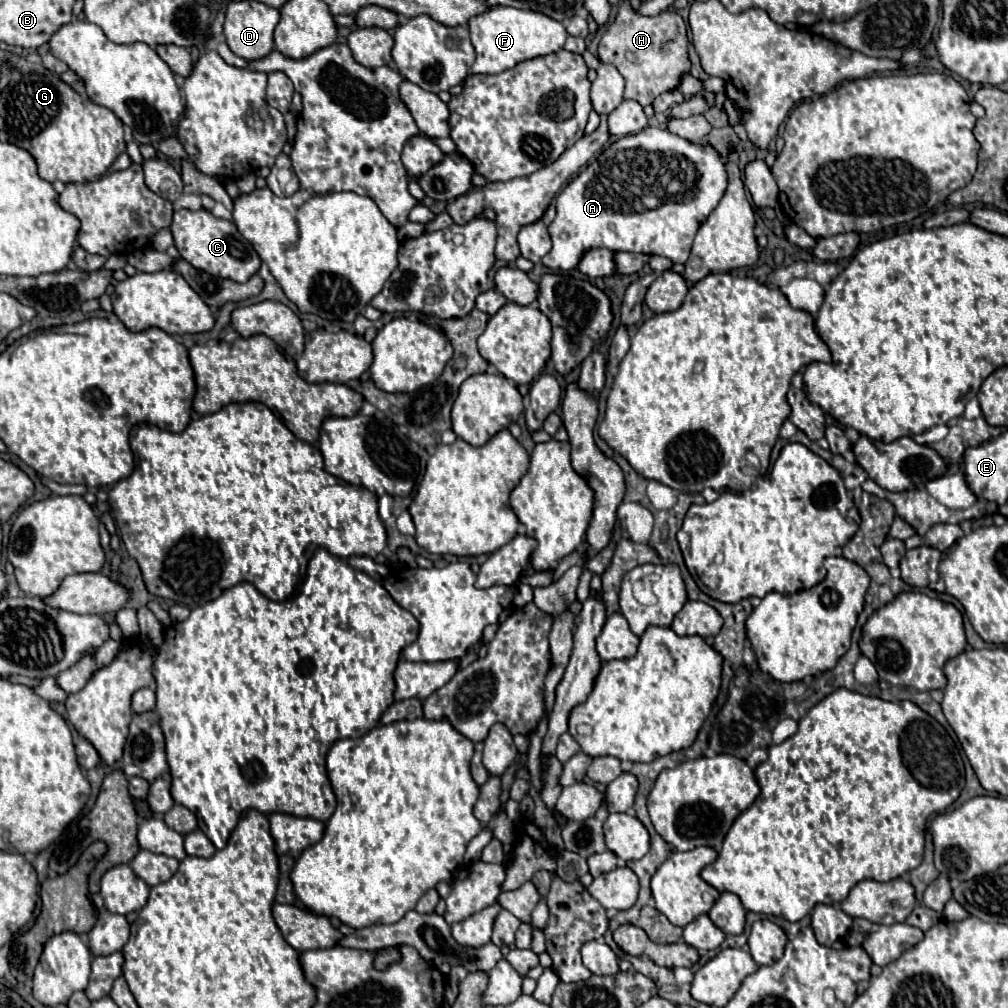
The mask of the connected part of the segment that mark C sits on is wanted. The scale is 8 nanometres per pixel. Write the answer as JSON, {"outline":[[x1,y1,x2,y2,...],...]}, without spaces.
{"outline":[[180,209,180,211,176,211,170,229,172,229,174,243,176,243,180,257,184,257,192,267,210,273,212,277,224,277,224,279,232,279,236,283,244,283,252,275,256,275,260,265,262,265,258,253,240,235,236,225,232,221,224,221,224,219,214,217,206,209,200,209,200,211]]}

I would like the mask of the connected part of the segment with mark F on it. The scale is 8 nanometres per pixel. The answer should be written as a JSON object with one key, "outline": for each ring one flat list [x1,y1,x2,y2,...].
{"outline":[[490,7,488,11,472,17,468,21,470,41,476,47,476,61,472,65,472,73,494,75,510,69,512,65,560,51,568,37,564,25,544,13,530,9,514,9,514,7]]}

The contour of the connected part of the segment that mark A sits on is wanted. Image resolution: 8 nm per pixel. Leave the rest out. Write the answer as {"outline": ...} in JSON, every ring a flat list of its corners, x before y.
{"outline":[[660,127,616,139,556,197,558,215,548,225,552,249,542,263,568,271,592,247,662,255,684,263,700,223,716,209,726,185,726,167,710,145,690,143]]}

